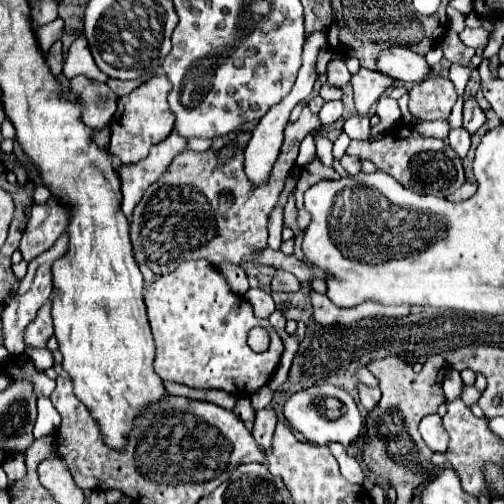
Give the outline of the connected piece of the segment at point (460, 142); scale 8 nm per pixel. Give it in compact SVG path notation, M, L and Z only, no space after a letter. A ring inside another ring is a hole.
M457 128L457 130L451 130L449 132L449 146L455 150L455 154L459 158L465 158L467 152L469 152L469 146L471 146L471 140L469 140L469 132L465 128Z

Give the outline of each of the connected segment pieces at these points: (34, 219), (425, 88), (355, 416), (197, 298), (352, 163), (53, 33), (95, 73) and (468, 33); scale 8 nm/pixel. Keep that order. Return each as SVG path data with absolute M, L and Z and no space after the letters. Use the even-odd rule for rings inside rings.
M51 196L45 204L33 204L33 212L30 213L25 234L21 238L21 254L25 262L33 260L49 250L53 242L65 232L67 226L67 210Z
M431 76L409 90L409 112L417 120L449 118L457 102L457 90L449 78Z
M313 386L309 390L297 392L293 394L287 404L285 404L285 418L289 420L289 424L299 430L307 442L311 444L331 444L331 442L339 442L343 446L351 446L357 442L361 428L363 428L363 416L355 404L355 400L341 388L335 386L327 386L325 390L321 390L319 386Z
M205 260L183 262L171 274L155 278L143 298L155 340L153 366L163 380L195 388L219 388L233 396L251 396L271 380L283 342L269 320L255 318L251 304L231 292L213 264ZM255 326L263 326L271 336L265 352L253 352L247 344L247 334Z
M345 154L343 158L341 158L341 166L347 170L347 174L351 174L351 172L361 172L361 160L359 160L359 156L349 156L349 154Z
M55 18L51 24L45 24L41 30L35 30L39 48L41 48L43 52L47 52L47 50L51 48L51 44L61 38L61 34L63 34L63 24L65 24L63 18Z
M79 36L79 38L73 42L73 46L71 46L71 50L69 50L69 56L65 58L63 74L65 74L67 78L85 74L85 76L89 76L89 78L93 78L93 80L101 80L101 82L105 82L105 80L109 78L107 74L103 74L103 72L95 66L93 56L91 56L89 46L87 46L87 40L85 40L83 36Z
M465 28L461 34L459 34L461 42L471 46L471 48L477 48L477 46L485 46L487 44L487 38L489 38L489 32L485 32L483 28Z

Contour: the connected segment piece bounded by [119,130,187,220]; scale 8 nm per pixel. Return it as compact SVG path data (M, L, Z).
M175 130L171 132L169 138L165 138L161 144L153 146L149 156L137 164L121 164L119 166L119 176L121 176L121 192L123 192L123 202L121 210L125 216L131 220L131 212L135 204L141 200L143 192L159 178L161 172L171 164L171 160L183 152L187 146L187 140L183 140Z

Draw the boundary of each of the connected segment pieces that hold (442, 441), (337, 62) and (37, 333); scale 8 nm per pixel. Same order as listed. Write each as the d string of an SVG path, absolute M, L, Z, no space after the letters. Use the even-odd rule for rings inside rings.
M431 414L425 416L419 424L419 432L421 438L425 440L425 444L433 450L433 452L445 452L447 444L449 444L449 436L441 424L441 416L439 414Z
M333 54L333 58L327 64L327 84L341 88L349 80L351 80L351 74L345 66L345 58L341 58L339 54Z
M47 302L37 318L27 326L25 330L25 344L27 346L39 346L43 348L47 340L53 336L53 320L51 320L51 302Z

